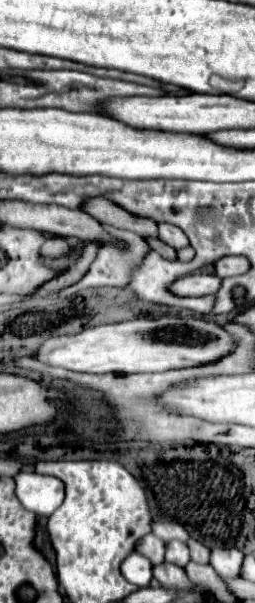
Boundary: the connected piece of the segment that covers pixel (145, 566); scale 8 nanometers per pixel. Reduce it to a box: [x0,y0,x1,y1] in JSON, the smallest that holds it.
[124,553,152,587]

